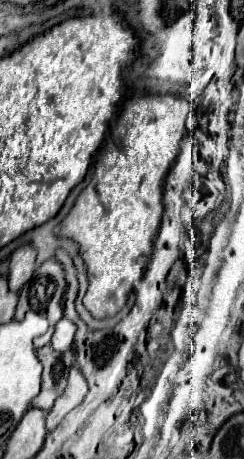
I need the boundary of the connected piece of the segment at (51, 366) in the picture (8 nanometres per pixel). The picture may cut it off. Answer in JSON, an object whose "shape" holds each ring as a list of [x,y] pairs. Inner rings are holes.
{"shape":[[[46,344],[44,348],[38,350],[38,358],[44,366],[42,372],[42,390],[40,394],[32,400],[34,408],[42,408],[42,410],[50,410],[54,406],[54,400],[60,396],[60,392],[66,388],[66,380],[68,380],[68,370],[74,364],[74,352],[54,352],[50,344]]]}

